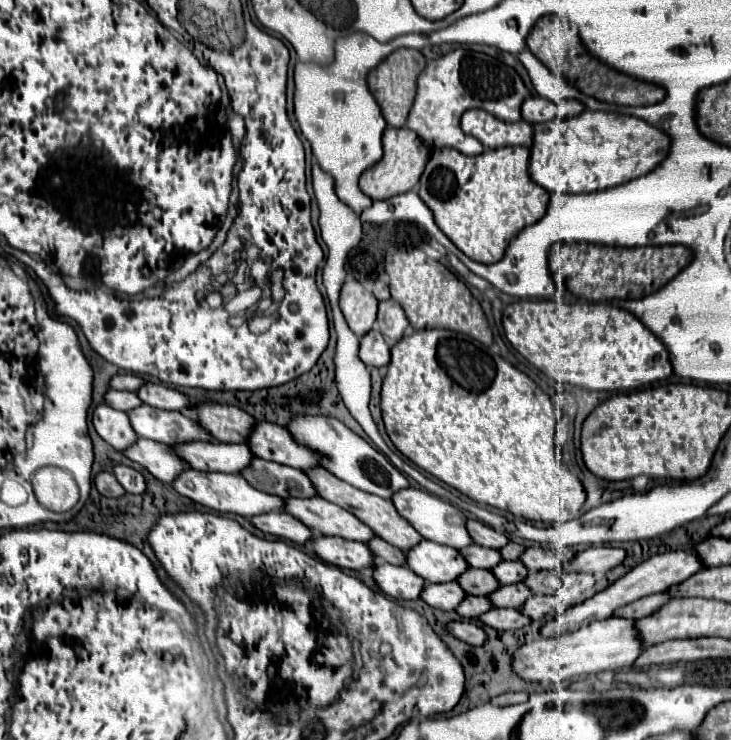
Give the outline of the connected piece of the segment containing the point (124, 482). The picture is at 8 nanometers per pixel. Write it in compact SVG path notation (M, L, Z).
M119 464L119 466L113 468L113 474L115 474L117 480L121 482L121 486L123 486L127 492L131 492L131 494L143 494L143 492L147 490L147 482L145 482L143 474L137 472L137 470L131 468L131 466Z

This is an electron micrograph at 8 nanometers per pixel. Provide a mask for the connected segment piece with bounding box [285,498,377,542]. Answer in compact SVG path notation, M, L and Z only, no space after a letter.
M287 498L285 512L299 518L311 530L323 536L341 536L345 540L369 542L377 538L369 526L363 526L351 512L323 498Z

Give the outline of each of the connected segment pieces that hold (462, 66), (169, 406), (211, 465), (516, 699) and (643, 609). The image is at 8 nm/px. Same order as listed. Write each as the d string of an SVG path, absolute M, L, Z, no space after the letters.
M457 48L427 62L427 68L417 80L417 96L407 118L407 128L417 132L417 136L431 148L455 148L461 154L477 156L483 152L483 144L477 138L463 134L459 124L463 112L469 108L481 108L505 122L517 122L521 120L519 106L529 96L529 88L511 66L499 58Z
M147 382L139 394L137 394L145 404L149 406L155 406L155 408L161 408L161 410L189 410L193 408L195 404L189 400L189 396L181 394L179 390L175 388L169 388L169 386L163 386L163 384L153 384L153 382Z
M187 442L175 450L195 470L225 474L239 474L255 458L247 444L233 442Z
M507 692L507 694L501 694L497 696L495 700L491 700L493 704L499 704L499 706L509 706L509 704L521 704L521 702L527 702L529 694L527 692Z
M663 592L663 594L651 594L651 596L645 596L645 598L639 598L623 608L619 608L615 614L617 616L623 616L623 618L645 618L649 614L653 614L655 610L659 610L663 604L667 604L673 596L669 592Z

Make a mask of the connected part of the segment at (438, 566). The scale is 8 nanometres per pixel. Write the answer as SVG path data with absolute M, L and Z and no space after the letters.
M423 540L407 552L407 566L425 582L453 582L467 570L467 560L459 550L443 544Z

